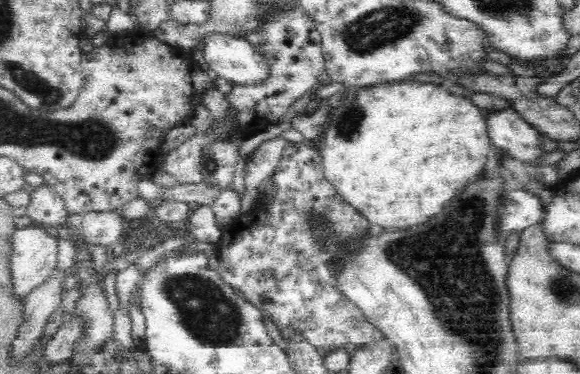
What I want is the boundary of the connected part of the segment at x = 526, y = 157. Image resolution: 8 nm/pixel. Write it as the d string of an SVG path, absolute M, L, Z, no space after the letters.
M515 110L492 112L487 117L487 127L489 140L496 150L520 160L526 167L535 168L545 161L549 152L543 147L543 134Z

